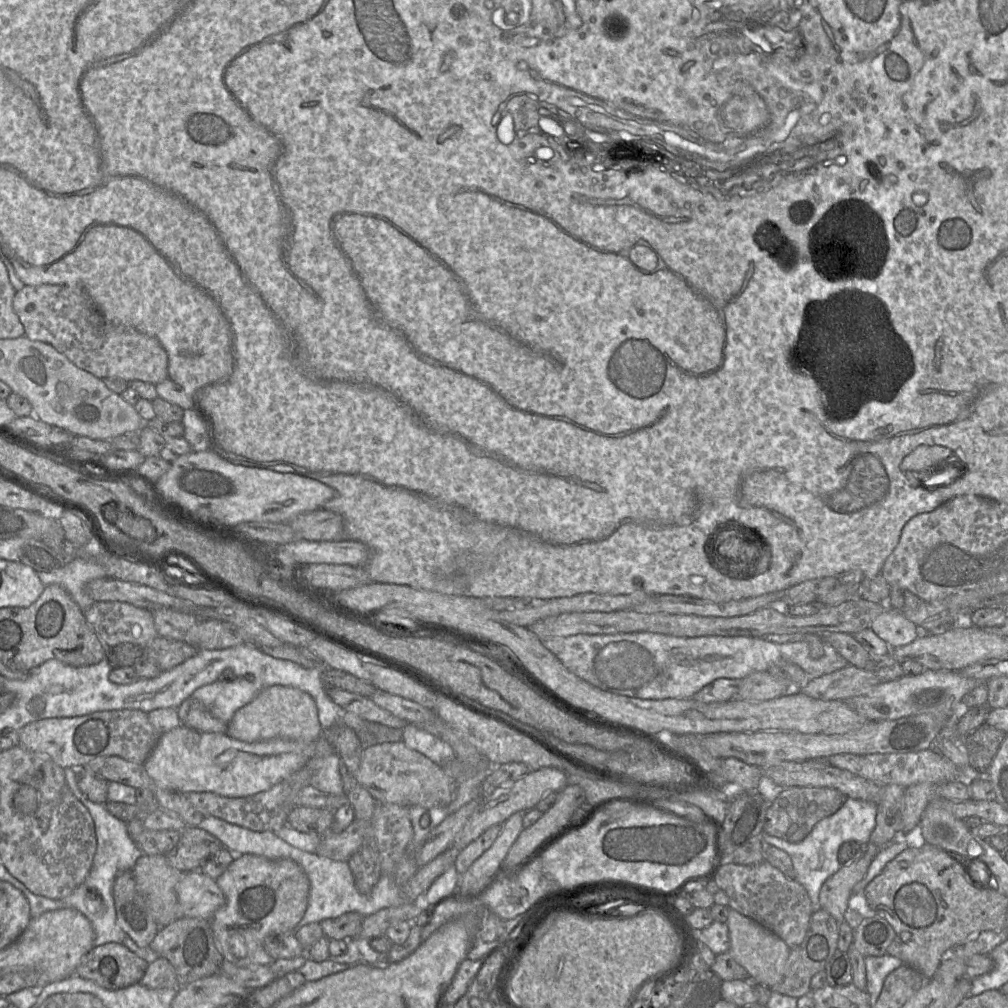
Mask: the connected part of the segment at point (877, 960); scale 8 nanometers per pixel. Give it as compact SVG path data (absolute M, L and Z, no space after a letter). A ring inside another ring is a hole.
M889 954L865 957L866 991L870 994L871 1005L878 1000L887 975L902 965L903 961L900 957L890 956Z

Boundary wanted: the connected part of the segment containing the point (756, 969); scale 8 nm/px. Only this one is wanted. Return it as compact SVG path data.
M732 908L729 910L726 924L730 936L729 952L747 970L750 980L768 988L781 982L791 950L785 941L760 923Z

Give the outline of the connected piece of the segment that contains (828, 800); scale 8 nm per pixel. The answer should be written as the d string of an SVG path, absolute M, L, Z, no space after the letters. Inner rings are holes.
M828 787L784 788L767 809L763 831L791 843L801 842L817 823L838 811L847 798L839 790Z

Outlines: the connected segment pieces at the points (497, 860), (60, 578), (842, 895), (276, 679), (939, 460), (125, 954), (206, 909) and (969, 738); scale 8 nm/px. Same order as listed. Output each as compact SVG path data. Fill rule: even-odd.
M524 813L512 814L501 825L500 833L490 848L476 859L466 872L459 875L458 890L468 894L479 894L490 884L492 877L523 830Z
M81 558L67 559L62 568L52 572L38 572L37 575L45 587L51 584L61 586L83 613L95 602L87 593L87 584L107 577L100 565Z
M868 843L864 846L864 852L860 858L841 866L823 883L819 894L820 906L839 923L845 921L844 913L848 908L854 886L865 877L872 860L880 849Z
M241 644L230 648L240 648L240 651L244 651L245 657L253 657L255 662L238 658L235 659L235 663L212 663L212 672L209 672L209 677L214 676L215 680L215 675L219 673L218 679L213 683L199 687L176 709L180 725L183 724L194 703L203 705L215 718L229 723L238 709L252 701L263 689L274 685L298 688L308 693L315 701L319 723L323 730L335 725L345 725L356 732L356 730L362 729L366 723L371 722L343 709L327 696L326 683L323 680L323 670L329 668L326 665L306 669L294 662L272 657L253 645Z
M921 446L907 454L901 463L901 471L911 473L913 479L927 481L929 474L938 468L958 464L951 450L942 446Z
M111 942L85 955L75 974L107 990L119 990L140 983L148 965L122 943Z
M200 870L184 872L176 885L183 916L211 920L225 902L216 881Z
M984 723L964 737L963 745L969 758L969 766L981 773L985 773L1005 735L1006 733Z

